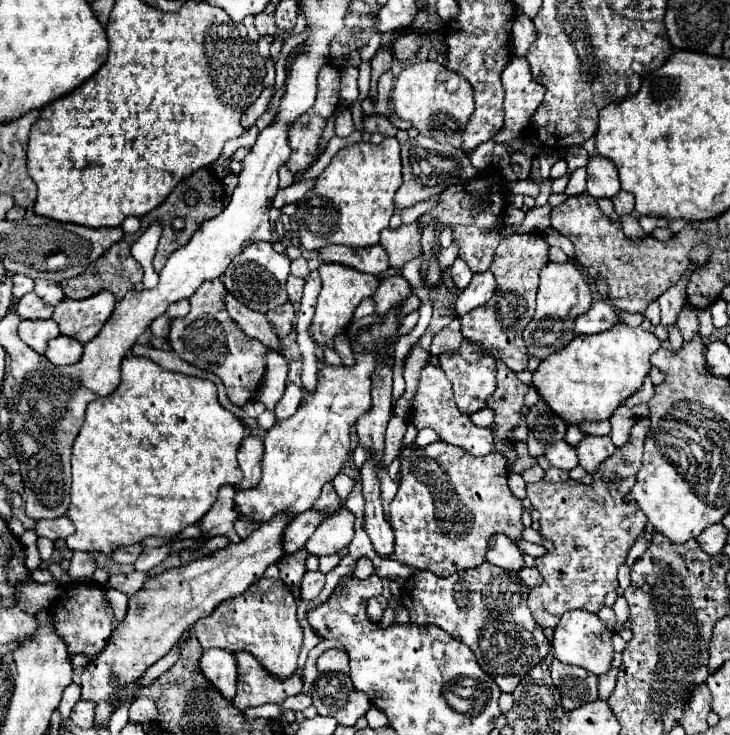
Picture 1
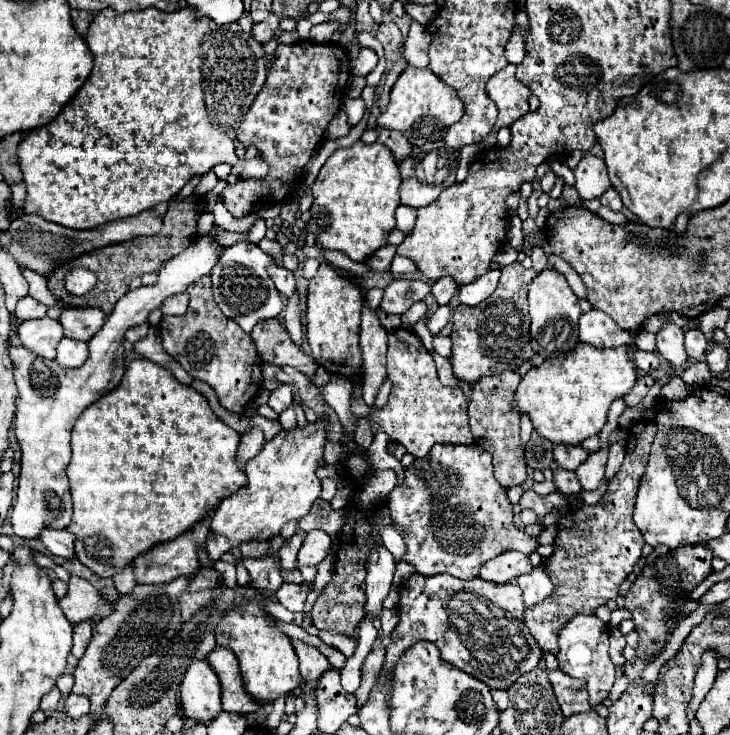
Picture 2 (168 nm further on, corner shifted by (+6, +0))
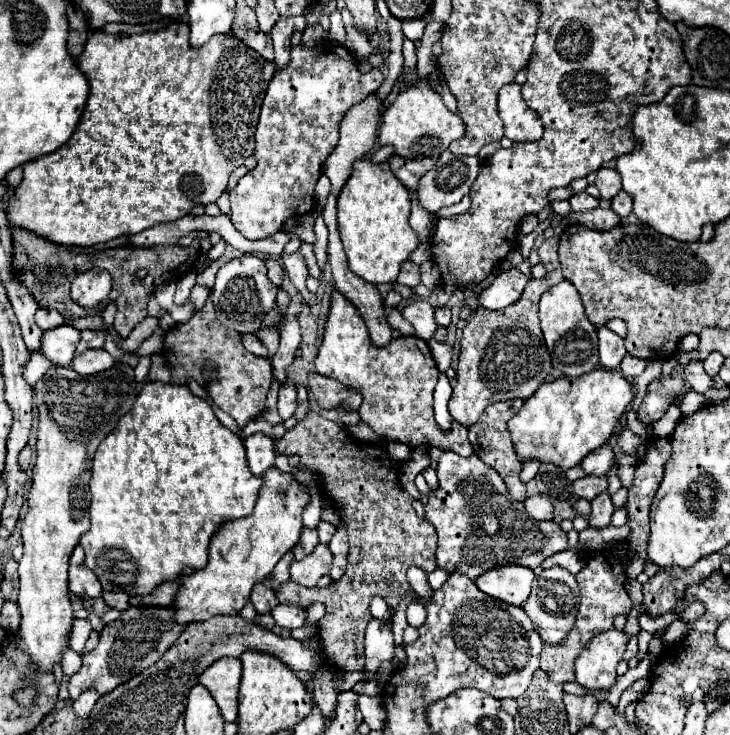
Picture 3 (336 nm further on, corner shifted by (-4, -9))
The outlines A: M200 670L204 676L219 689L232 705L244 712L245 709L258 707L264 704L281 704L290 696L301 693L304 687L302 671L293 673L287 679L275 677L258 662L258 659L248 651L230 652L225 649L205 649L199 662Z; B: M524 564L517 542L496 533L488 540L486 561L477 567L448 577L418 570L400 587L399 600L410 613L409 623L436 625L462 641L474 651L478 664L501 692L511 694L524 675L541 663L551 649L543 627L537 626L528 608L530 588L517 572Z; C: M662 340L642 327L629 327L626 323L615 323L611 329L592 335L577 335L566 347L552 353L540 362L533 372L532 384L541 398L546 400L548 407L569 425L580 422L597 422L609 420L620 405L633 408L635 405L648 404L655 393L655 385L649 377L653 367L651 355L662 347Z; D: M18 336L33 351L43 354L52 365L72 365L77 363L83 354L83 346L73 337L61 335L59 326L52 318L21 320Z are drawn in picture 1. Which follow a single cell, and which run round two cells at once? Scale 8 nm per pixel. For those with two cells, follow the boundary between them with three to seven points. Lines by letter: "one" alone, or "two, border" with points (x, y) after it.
A: two, border (235, 652), (237, 680), (234, 696), (231, 700)
B: two, border (486, 561), (504, 569), (516, 571)
C: two, border (648, 376), (641, 382), (639, 389), (624, 401), (625, 403)
D: two, border (60, 334), (54, 336), (46, 344), (45, 351), (42, 353)

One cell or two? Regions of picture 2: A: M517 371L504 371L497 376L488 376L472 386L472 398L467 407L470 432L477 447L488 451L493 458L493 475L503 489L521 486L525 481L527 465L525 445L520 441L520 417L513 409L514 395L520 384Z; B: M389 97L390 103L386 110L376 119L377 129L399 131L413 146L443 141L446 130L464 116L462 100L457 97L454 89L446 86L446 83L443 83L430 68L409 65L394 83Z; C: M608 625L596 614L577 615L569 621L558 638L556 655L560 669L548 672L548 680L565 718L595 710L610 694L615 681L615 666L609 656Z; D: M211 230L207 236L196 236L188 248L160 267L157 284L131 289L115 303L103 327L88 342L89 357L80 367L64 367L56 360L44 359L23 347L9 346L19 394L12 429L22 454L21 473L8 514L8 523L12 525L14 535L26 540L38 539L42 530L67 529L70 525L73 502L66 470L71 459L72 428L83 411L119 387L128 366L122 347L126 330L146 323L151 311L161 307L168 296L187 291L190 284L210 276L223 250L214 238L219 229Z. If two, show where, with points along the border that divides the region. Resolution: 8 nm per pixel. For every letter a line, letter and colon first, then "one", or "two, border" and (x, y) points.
A: one
B: one
C: two, border (559, 670), (579, 677), (585, 683), (587, 701), (591, 709)
D: one

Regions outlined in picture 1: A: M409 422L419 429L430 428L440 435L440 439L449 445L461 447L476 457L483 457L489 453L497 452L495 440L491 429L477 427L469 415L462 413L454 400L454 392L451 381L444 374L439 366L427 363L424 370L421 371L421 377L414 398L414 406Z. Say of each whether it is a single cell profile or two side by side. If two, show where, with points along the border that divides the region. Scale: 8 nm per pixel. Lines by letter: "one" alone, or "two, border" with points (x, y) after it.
A: one

